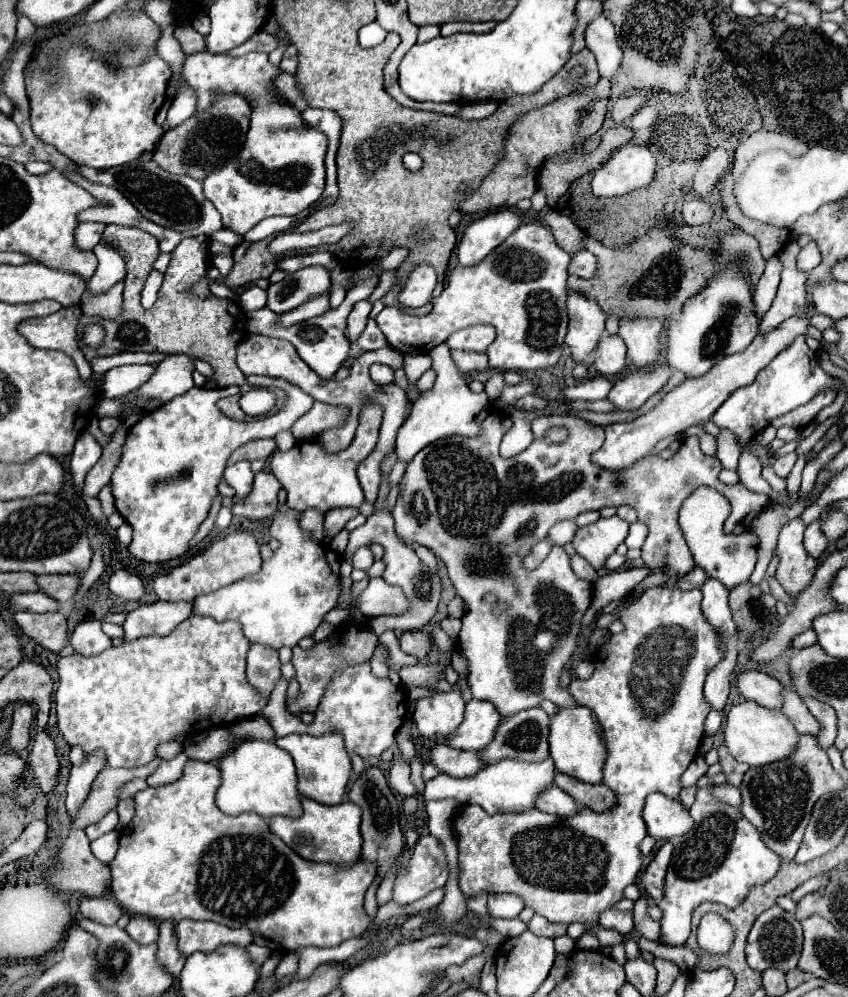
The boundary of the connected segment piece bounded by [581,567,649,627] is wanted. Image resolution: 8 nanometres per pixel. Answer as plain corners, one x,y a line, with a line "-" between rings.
639,567
639,569
629,569
629,571
611,571
605,577
599,577
595,583
595,595
593,603
583,616
581,626
589,627
593,621
593,615
603,609
607,603
631,595
633,587
643,581
649,575
649,567

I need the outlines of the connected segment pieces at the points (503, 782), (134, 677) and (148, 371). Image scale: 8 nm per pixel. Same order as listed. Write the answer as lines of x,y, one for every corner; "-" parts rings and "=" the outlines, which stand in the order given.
547,757
543,761
517,761
517,759
501,759
497,763
485,765
477,775
455,779
449,775
437,775
435,779
427,781
425,799
455,799
461,805
479,805
489,815
495,813
521,813
533,809
535,797
553,785
555,765
553,759
=
191,615
177,625
169,635
147,635
127,641
97,657
69,655
57,661
57,727
69,745
83,747
85,753
103,749
107,767
141,767
155,757
159,743
171,741
175,735
199,735
211,727
231,725
241,719
255,717
263,711
269,699
261,699
249,687
245,675
245,655
249,639
243,637
239,623
217,623
207,615
=
148,364
122,365
109,369
99,385
99,395
113,399
135,391
153,375
153,371
155,367

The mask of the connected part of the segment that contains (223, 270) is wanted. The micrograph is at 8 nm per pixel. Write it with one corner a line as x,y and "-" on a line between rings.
213,254
212,264
220,271
220,275
228,275
233,267
234,260
231,254

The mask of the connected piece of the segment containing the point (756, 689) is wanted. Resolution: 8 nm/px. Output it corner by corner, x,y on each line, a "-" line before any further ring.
741,671
735,681
739,697
751,699
767,709
781,707
781,689
783,685
761,671

